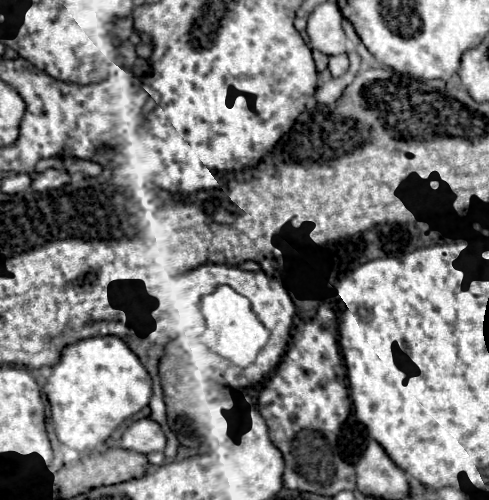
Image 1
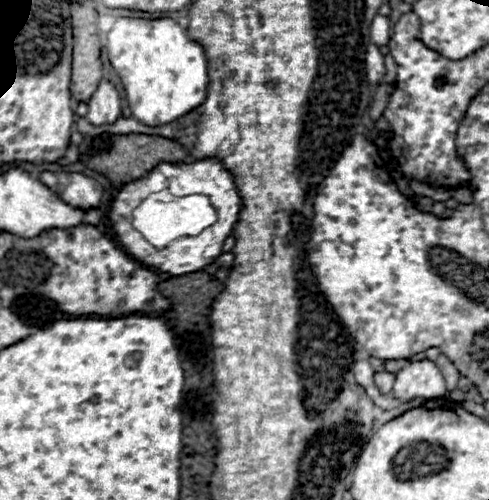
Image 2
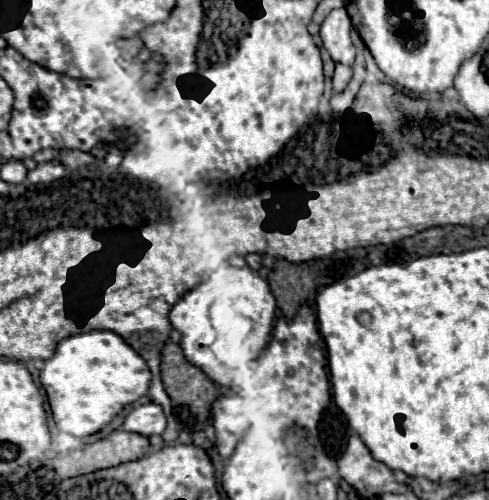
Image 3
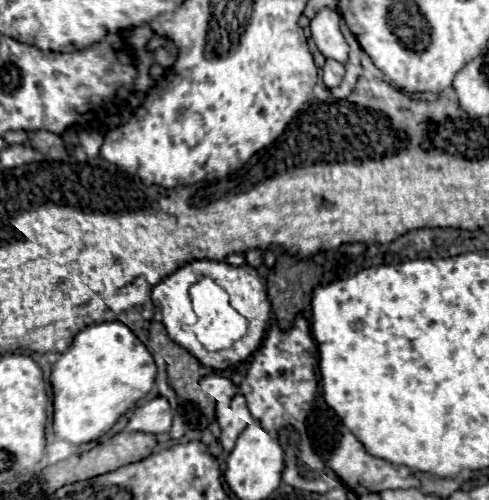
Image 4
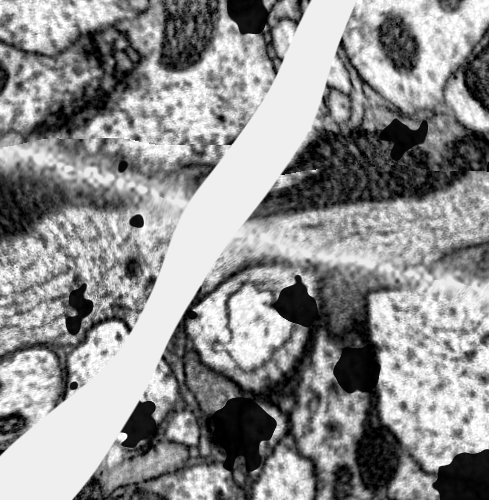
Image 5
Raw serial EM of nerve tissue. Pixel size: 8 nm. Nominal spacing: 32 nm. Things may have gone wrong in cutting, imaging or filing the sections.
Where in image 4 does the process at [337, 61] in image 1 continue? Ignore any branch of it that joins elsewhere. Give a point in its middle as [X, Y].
[332, 73]

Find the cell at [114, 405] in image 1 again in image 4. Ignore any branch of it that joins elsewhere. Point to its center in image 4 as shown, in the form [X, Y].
[103, 375]

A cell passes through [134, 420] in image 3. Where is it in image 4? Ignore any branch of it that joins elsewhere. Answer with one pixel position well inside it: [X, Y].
[154, 416]

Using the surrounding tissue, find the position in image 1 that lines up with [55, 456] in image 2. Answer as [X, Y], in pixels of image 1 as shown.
[471, 369]

